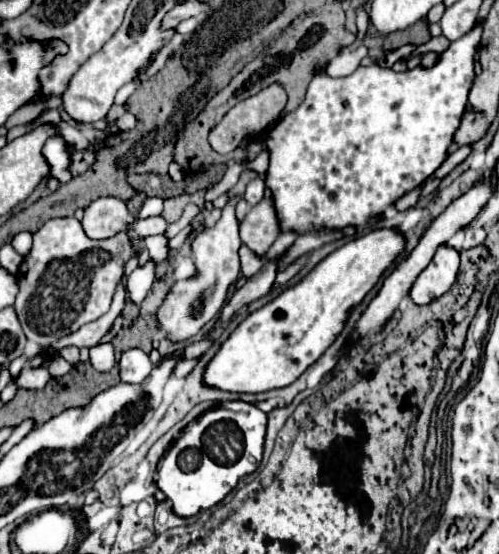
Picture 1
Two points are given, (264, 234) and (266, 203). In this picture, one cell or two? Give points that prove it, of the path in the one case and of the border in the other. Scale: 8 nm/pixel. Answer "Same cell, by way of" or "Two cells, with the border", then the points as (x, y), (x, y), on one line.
Same cell, by way of (266, 220)

